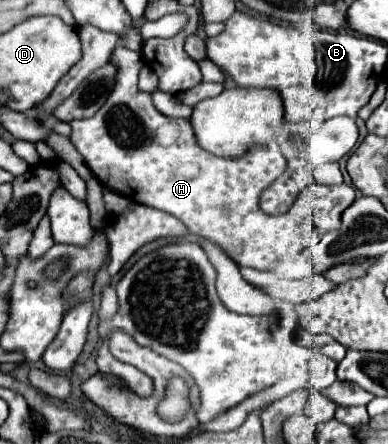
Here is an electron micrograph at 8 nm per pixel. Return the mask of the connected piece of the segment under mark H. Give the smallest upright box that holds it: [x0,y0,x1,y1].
[71,46,357,270]

